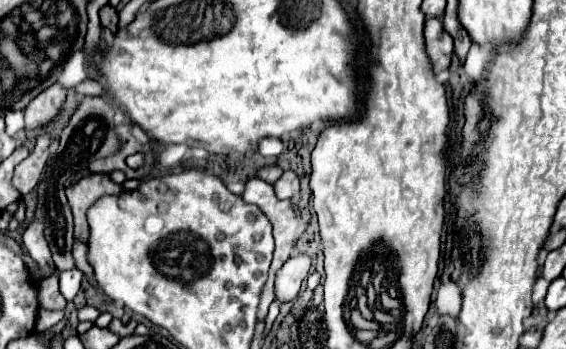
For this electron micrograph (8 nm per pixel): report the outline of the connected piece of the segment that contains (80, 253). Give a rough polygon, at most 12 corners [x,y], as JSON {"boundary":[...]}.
{"boundary":[[74,239],[76,269],[88,275],[90,283],[94,283],[92,267],[86,255],[86,243]]}

